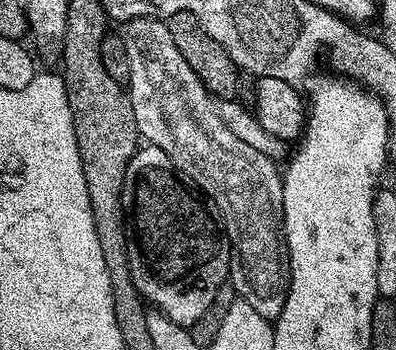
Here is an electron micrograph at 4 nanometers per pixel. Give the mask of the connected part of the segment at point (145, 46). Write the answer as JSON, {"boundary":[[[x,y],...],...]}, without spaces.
{"boundary":[[[148,16],[138,20],[130,20],[124,25],[125,47],[123,55],[129,67],[127,91],[131,98],[131,106],[135,110],[135,122],[138,133],[145,136],[150,145],[163,150],[171,158],[182,176],[196,184],[206,196],[211,198],[214,208],[221,214],[225,223],[225,232],[229,236],[228,279],[233,280],[236,295],[245,300],[264,320],[272,321],[285,302],[287,284],[283,279],[283,176],[270,157],[259,150],[247,146],[247,142],[239,142],[231,130],[221,120],[220,111],[215,107],[209,91],[203,82],[187,66],[187,58],[179,54],[179,46],[175,46],[175,38],[171,38],[171,30],[164,19]]]}

